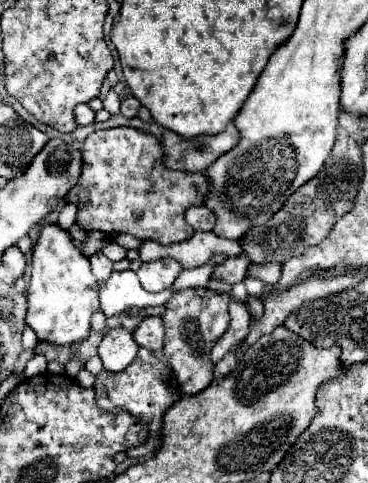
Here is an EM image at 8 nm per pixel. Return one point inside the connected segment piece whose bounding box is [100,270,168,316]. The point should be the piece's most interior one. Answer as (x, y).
(123, 291)

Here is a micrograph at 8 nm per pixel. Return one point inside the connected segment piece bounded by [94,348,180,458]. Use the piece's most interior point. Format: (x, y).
(146, 389)

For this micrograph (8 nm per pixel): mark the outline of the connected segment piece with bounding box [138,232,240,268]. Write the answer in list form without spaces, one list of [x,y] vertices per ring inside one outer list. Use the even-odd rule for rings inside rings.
[[[194,232],[192,238],[167,246],[156,244],[154,240],[142,240],[138,250],[142,262],[171,257],[178,260],[182,268],[198,268],[210,264],[210,260],[216,254],[224,254],[224,256],[240,254],[240,246],[236,240],[224,240],[214,232]]]

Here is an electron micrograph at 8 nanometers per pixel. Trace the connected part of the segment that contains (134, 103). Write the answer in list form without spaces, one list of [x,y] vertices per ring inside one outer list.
[[[126,96],[126,98],[122,100],[122,114],[124,114],[126,118],[136,116],[136,114],[138,114],[138,108],[140,108],[140,100],[136,100],[134,96]]]

